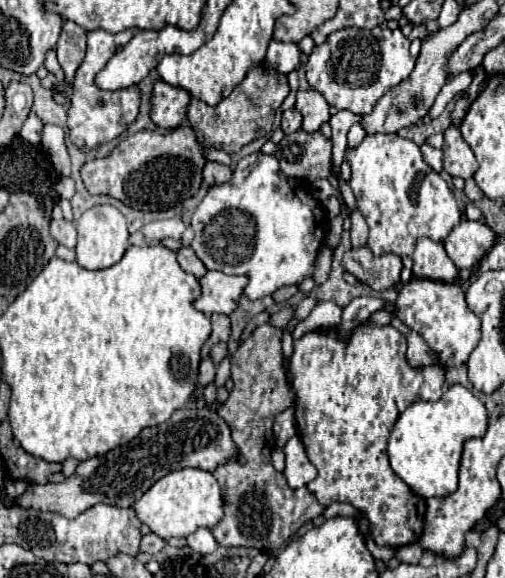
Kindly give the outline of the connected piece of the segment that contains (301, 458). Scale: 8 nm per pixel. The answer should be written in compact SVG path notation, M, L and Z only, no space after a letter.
M298 436L288 440L284 452L286 452L286 470L284 470L284 476L286 476L290 488L306 486L308 482L312 482L316 478L318 470L308 460L306 450L304 450L304 446L302 446Z

